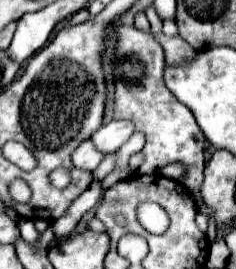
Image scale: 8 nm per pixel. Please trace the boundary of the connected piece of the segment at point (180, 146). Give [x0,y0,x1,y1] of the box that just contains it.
[114,25,204,197]

